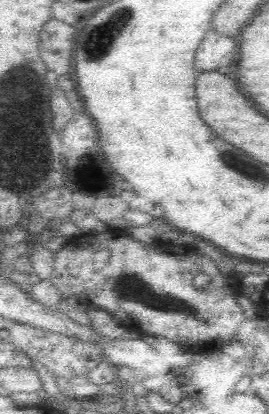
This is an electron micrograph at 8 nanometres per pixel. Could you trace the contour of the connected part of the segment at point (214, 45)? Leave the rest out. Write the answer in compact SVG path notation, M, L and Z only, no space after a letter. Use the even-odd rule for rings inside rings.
M210 32L196 52L196 72L212 72L230 66L236 54L236 42L226 36Z

